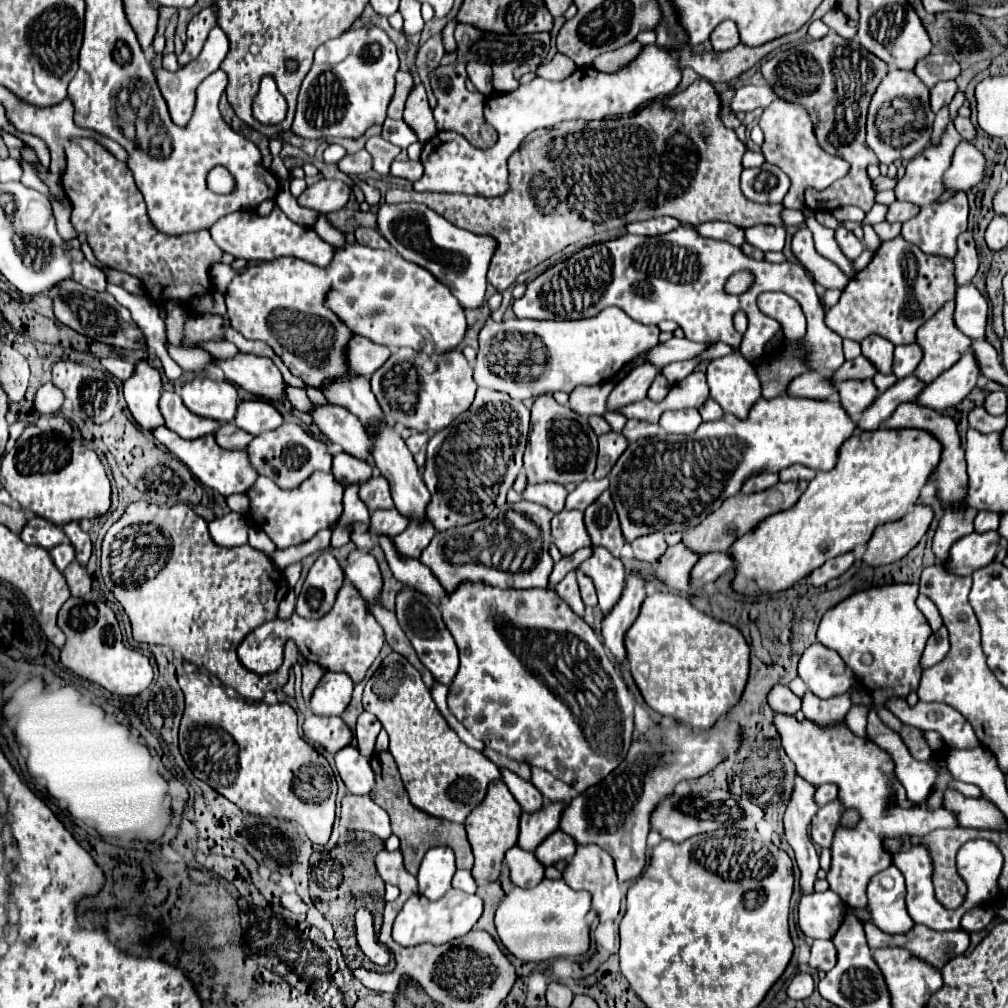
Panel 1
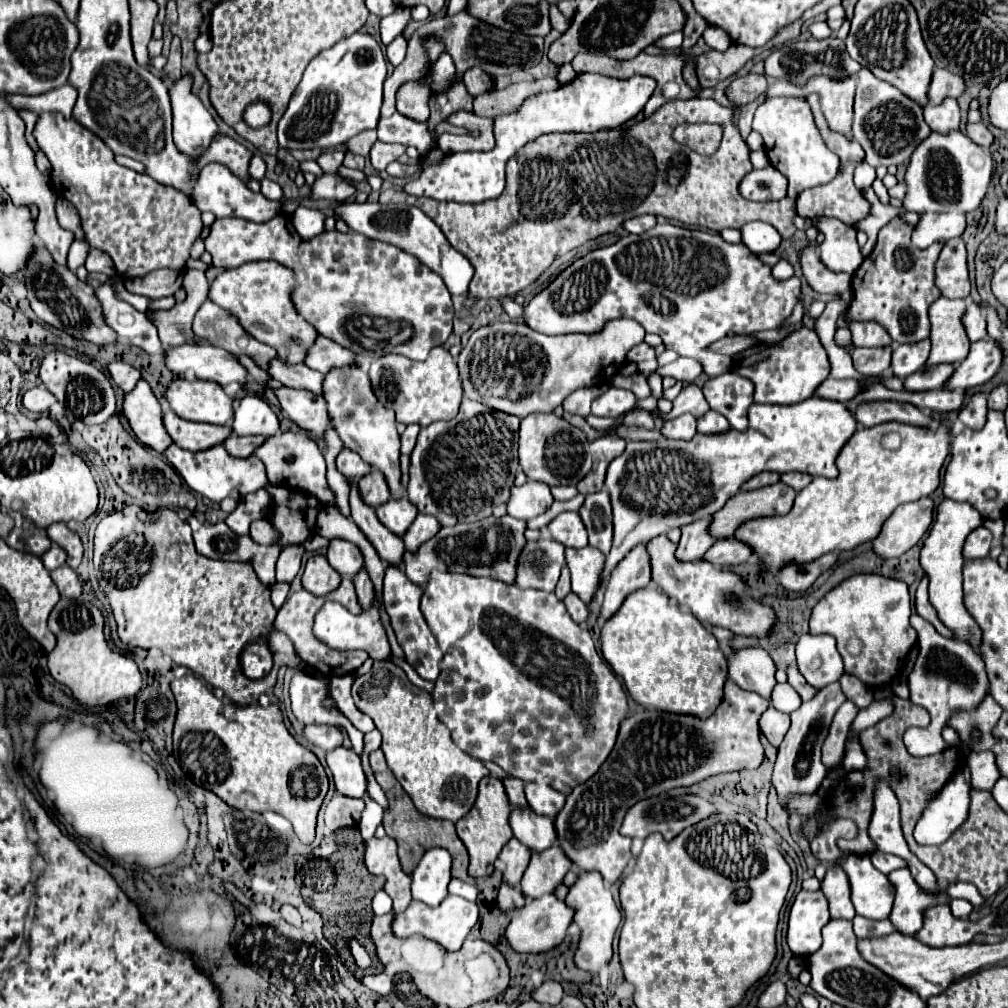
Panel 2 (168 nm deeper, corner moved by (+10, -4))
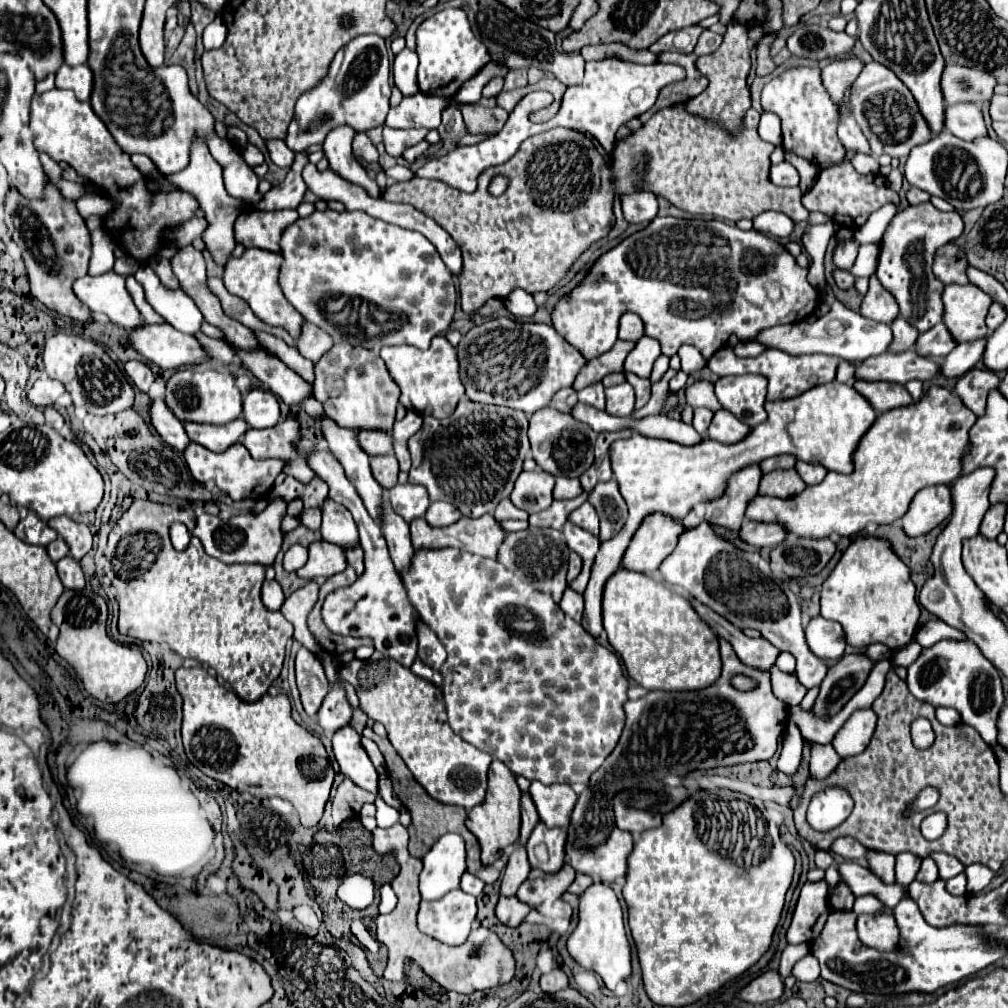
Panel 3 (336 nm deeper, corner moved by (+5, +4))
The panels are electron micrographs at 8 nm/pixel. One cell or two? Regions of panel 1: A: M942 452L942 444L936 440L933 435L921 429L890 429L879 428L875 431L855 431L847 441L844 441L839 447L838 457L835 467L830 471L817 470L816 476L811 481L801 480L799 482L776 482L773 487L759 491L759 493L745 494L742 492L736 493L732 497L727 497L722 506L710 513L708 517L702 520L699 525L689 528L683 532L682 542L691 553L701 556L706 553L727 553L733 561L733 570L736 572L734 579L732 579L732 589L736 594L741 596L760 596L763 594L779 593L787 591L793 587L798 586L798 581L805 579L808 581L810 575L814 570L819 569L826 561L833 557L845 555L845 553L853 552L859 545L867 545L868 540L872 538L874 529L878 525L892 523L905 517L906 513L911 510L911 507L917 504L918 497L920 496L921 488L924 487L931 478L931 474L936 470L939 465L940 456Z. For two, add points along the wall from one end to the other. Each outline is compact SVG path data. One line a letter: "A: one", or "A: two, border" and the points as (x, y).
A: two, border (809, 481), (791, 506), (774, 512), (760, 520), (743, 534), (727, 552)

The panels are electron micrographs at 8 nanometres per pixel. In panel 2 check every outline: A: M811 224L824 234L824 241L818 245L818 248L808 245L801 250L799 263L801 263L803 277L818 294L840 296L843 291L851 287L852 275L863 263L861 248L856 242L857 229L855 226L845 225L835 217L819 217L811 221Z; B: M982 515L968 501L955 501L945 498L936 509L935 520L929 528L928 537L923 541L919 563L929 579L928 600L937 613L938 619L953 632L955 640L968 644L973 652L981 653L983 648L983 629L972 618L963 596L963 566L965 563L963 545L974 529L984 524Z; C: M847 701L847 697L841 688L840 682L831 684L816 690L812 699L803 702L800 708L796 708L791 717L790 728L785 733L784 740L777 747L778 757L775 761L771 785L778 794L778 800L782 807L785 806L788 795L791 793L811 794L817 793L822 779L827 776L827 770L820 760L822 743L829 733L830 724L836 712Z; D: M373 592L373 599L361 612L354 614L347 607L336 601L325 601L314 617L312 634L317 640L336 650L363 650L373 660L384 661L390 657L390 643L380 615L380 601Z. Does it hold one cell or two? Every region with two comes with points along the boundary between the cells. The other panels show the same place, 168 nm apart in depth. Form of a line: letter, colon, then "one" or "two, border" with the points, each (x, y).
A: two, border (818, 248), (819, 258), (829, 268), (834, 271), (847, 272), (851, 275)
B: one
C: one
D: one

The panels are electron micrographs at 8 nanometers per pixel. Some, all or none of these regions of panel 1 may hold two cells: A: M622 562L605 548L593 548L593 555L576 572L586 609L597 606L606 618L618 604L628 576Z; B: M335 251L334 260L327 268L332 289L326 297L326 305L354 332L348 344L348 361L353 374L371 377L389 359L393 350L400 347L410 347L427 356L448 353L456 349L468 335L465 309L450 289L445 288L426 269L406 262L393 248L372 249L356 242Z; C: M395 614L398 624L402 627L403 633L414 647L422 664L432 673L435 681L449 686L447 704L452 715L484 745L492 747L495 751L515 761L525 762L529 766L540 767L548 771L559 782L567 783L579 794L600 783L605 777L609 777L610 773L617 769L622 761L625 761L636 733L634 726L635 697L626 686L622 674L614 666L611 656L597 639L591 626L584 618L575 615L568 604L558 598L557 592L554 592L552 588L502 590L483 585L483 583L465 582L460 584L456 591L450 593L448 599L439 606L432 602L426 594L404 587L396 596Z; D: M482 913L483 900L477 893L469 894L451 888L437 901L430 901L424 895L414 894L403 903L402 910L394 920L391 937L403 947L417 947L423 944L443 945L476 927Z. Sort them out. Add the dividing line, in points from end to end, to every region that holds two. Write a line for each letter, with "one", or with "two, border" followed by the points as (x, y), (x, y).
A: two, border (579, 570), (586, 573), (593, 582), (597, 605)
B: two, border (354, 334), (366, 336), (375, 342), (385, 344), (392, 350)
C: two, border (440, 606), (443, 622), (458, 650), (458, 668), (449, 686)
D: one

